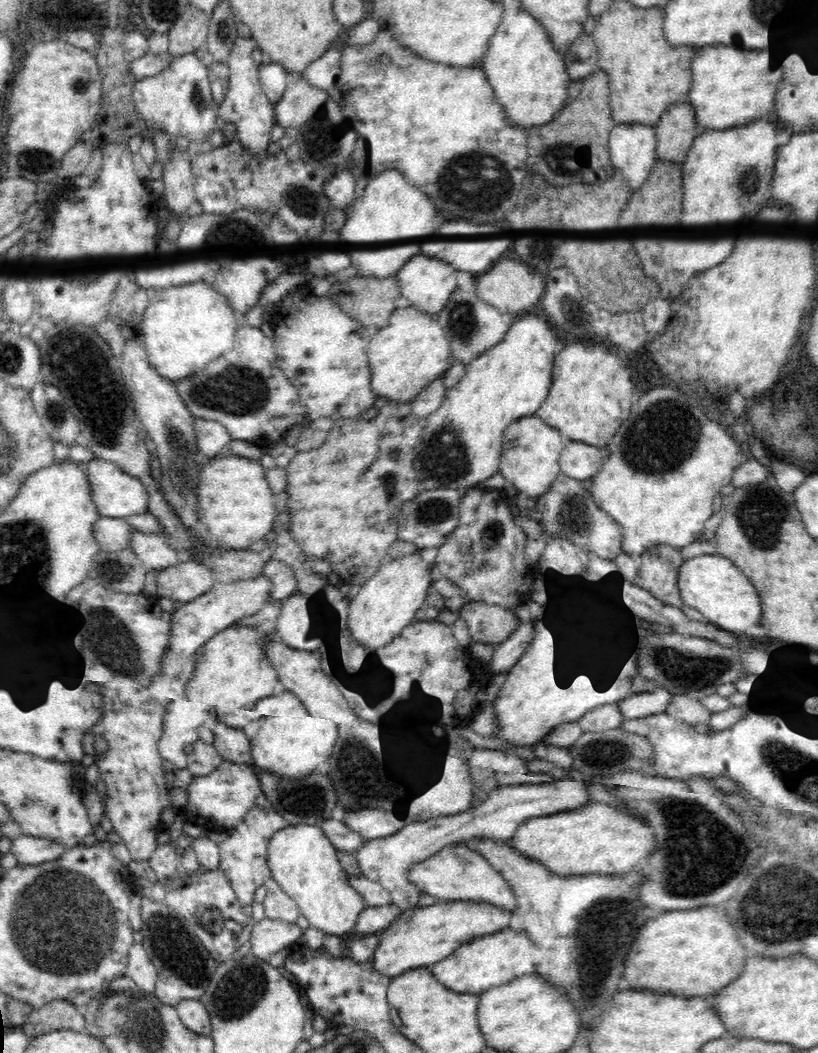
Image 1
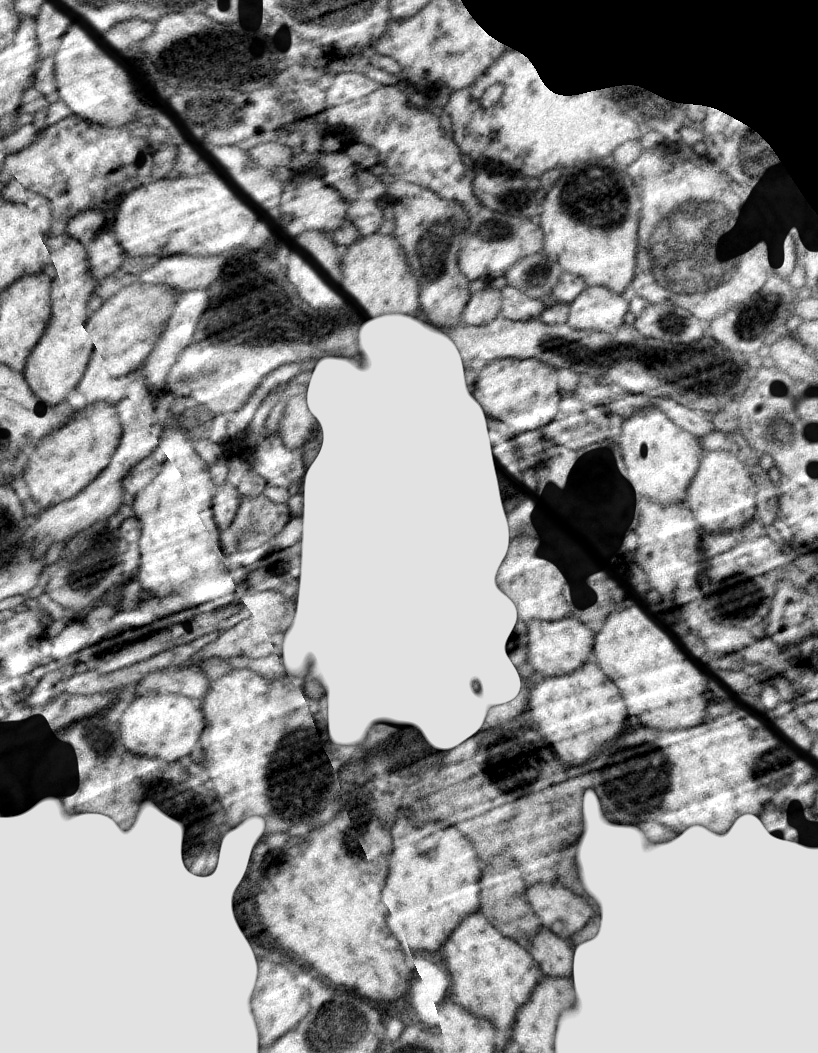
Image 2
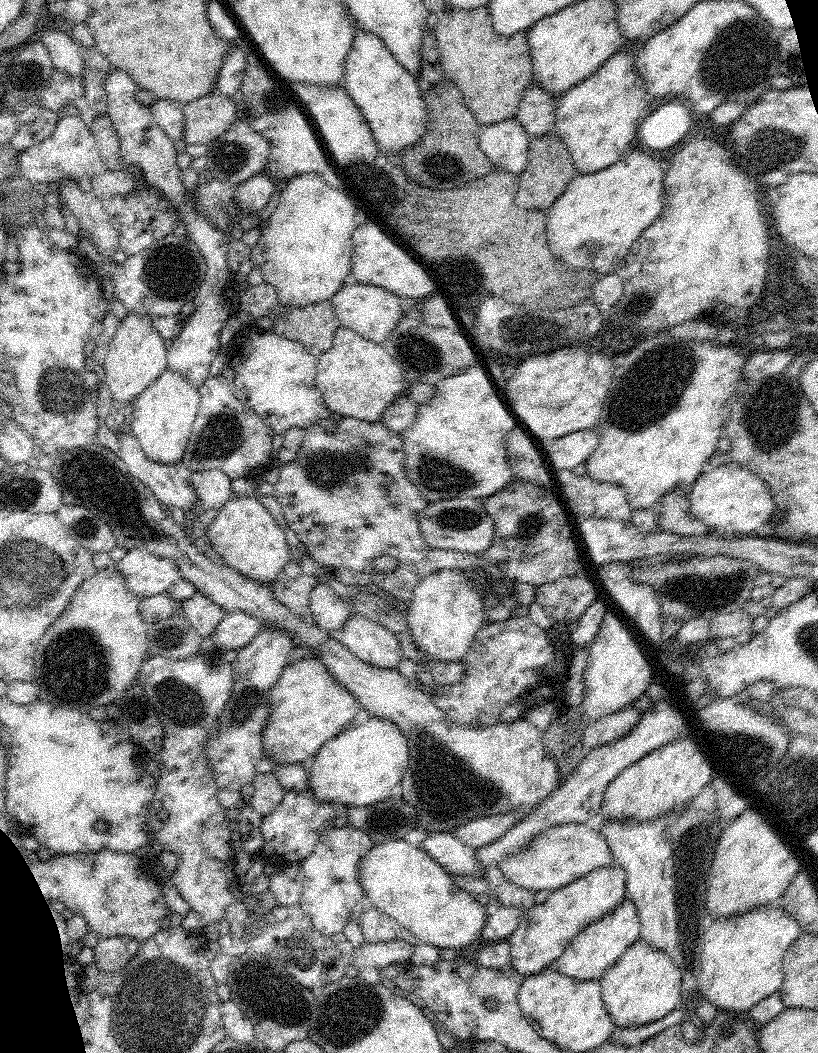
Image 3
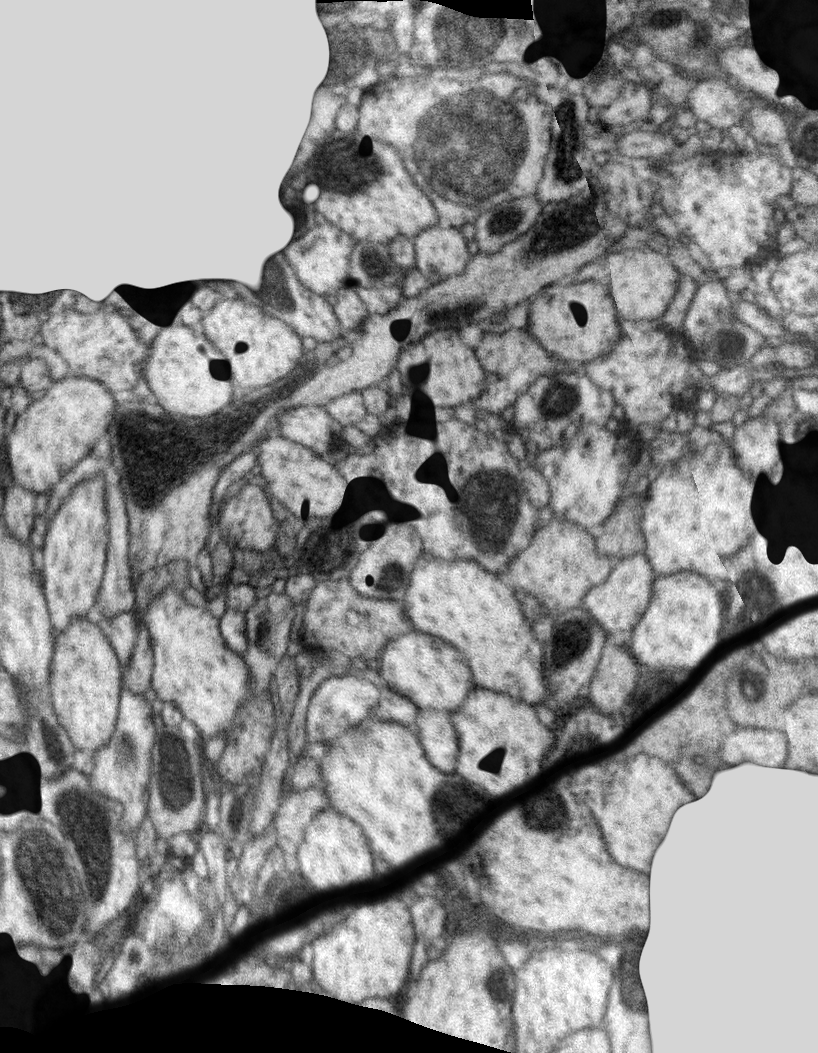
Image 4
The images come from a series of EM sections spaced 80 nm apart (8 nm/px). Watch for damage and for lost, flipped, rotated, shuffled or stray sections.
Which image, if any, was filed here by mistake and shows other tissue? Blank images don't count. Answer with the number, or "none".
none

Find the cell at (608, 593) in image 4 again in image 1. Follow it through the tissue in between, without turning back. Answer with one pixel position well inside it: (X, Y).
(428, 285)

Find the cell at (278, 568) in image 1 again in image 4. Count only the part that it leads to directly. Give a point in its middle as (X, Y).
(347, 410)

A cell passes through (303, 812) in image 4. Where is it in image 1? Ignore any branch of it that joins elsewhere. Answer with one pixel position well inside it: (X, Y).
(658, 570)

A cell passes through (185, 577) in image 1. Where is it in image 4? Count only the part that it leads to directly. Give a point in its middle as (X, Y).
(348, 308)

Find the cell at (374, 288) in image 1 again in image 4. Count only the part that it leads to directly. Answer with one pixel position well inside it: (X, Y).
(620, 537)

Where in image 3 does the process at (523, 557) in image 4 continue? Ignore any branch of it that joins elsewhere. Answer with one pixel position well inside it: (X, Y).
(358, 378)

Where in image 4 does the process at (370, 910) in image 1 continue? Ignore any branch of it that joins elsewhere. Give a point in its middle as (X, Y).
(19, 509)

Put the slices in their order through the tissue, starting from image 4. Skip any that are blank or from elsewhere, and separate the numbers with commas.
4, 2, 3, 1

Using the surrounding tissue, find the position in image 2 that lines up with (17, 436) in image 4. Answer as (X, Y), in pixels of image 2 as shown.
(132, 201)

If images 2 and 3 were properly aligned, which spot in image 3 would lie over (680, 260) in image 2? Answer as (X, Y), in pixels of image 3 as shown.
(43, 574)

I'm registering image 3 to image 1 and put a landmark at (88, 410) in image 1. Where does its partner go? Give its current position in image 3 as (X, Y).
(112, 513)

